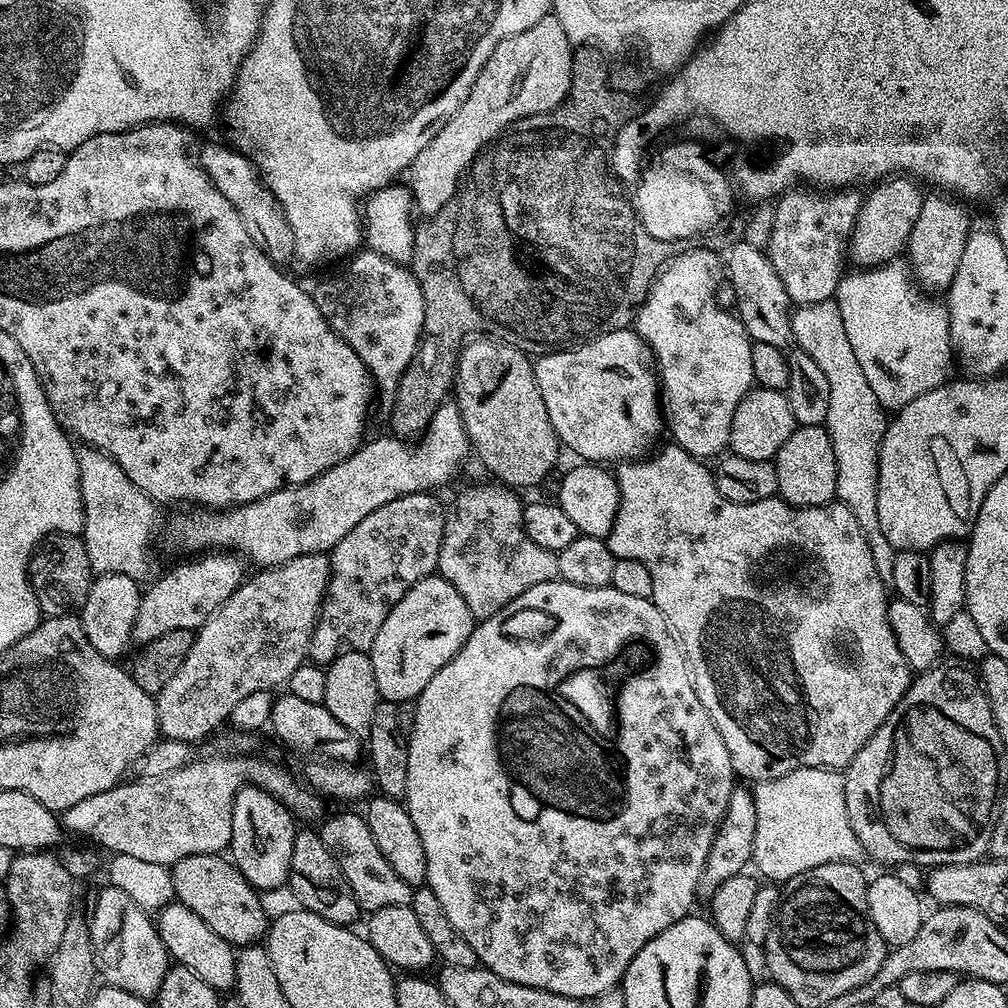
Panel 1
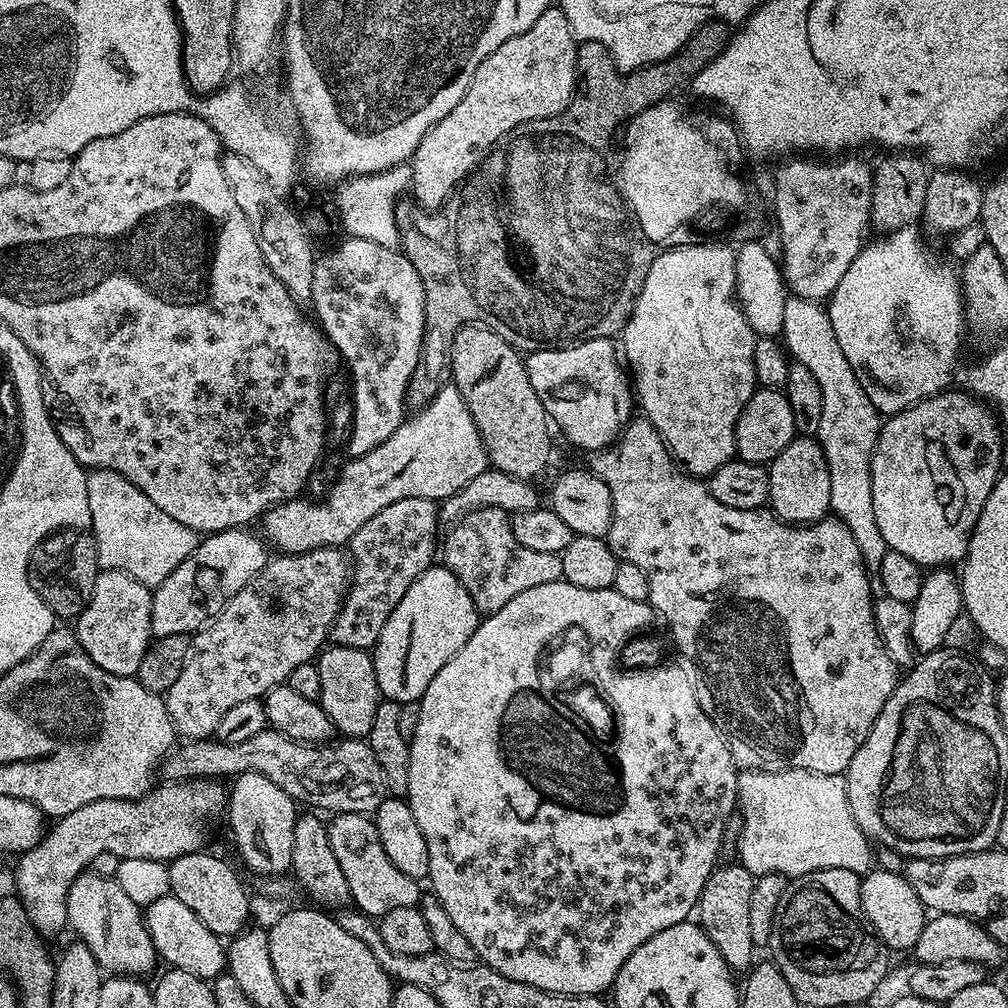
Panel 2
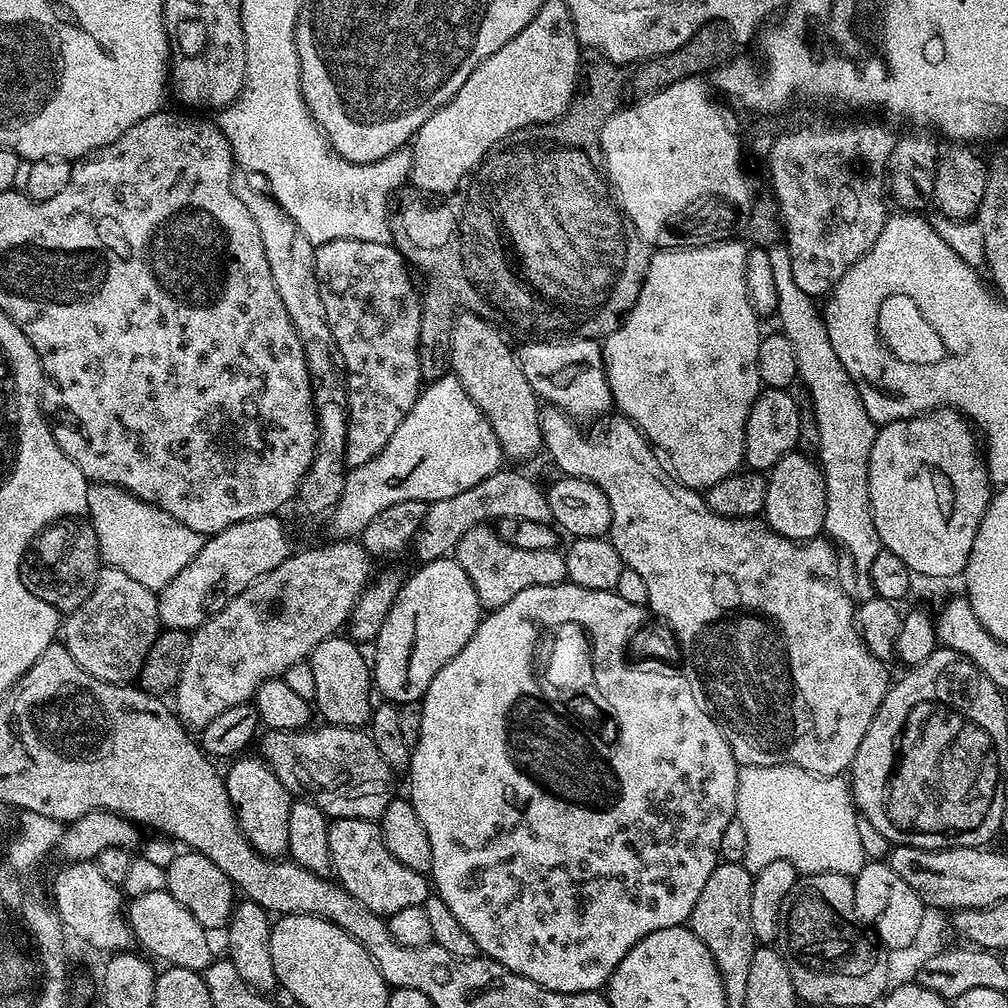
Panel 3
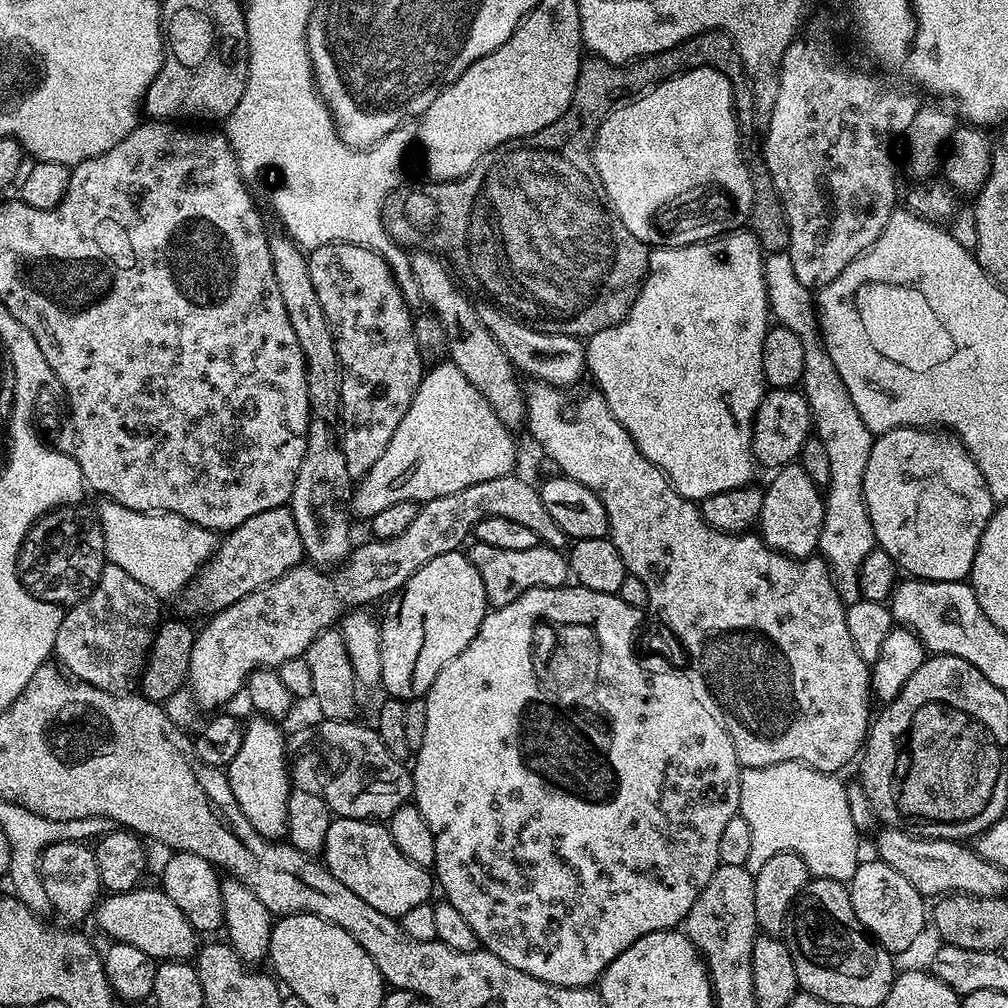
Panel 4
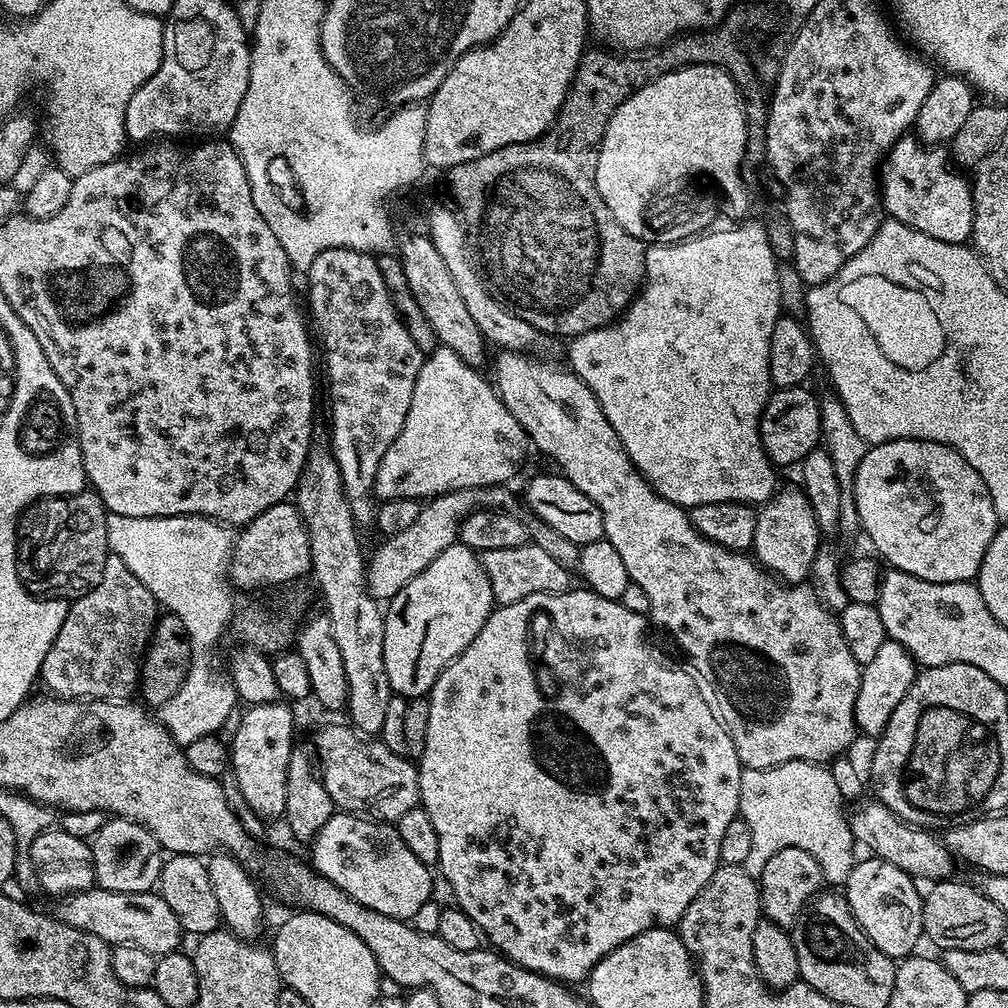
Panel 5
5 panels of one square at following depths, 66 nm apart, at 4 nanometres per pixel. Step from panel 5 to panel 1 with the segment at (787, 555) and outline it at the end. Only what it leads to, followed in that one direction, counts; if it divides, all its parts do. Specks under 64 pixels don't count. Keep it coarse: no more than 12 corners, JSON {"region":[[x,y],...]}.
{"region":[[798,426],[774,458],[779,499],[836,500],[838,466],[824,426]]}

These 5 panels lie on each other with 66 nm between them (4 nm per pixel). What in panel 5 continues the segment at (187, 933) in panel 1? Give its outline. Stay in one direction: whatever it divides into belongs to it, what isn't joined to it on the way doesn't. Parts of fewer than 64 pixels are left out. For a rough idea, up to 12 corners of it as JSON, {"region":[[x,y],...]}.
{"region":[[93,886],[54,909],[57,920],[157,958],[182,929],[159,891]]}

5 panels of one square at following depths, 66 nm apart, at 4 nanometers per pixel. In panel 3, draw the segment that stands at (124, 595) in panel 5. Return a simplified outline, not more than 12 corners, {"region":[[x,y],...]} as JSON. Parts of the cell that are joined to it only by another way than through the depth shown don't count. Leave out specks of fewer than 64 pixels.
{"region":[[101,567],[63,621],[86,674],[132,684],[162,631],[157,593]]}

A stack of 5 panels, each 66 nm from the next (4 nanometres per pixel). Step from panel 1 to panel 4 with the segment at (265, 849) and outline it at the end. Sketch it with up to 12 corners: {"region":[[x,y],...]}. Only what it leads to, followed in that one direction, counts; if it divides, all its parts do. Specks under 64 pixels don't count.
{"region":[[259,714],[226,767],[246,822],[288,830],[286,732]]}

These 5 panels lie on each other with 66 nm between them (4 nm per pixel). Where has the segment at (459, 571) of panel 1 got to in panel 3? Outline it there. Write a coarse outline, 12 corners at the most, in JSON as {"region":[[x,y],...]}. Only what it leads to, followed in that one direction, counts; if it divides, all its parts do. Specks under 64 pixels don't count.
{"region":[[495,527],[462,534],[454,559],[484,610],[563,584],[563,551],[518,550]]}

